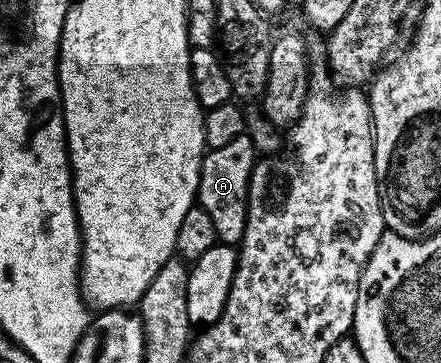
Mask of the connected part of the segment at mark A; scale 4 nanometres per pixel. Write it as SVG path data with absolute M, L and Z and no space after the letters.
M243 135L232 139L225 147L209 150L202 158L200 183L198 184L197 204L208 211L212 223L216 226L216 235L223 245L237 246L244 235L246 226L246 208L248 207L248 187L254 170L256 152L253 139Z

